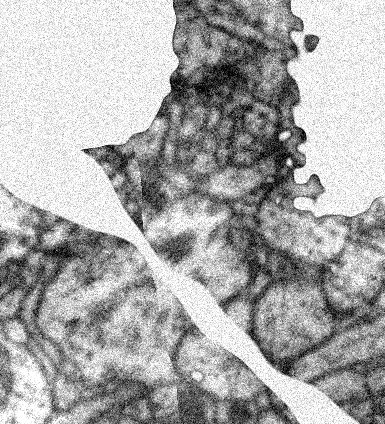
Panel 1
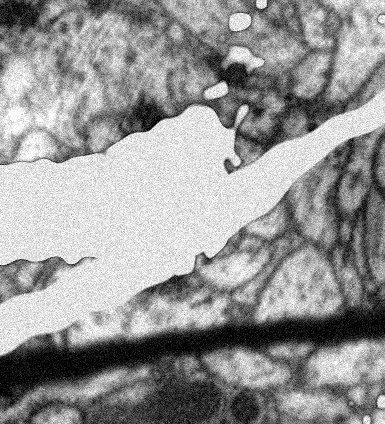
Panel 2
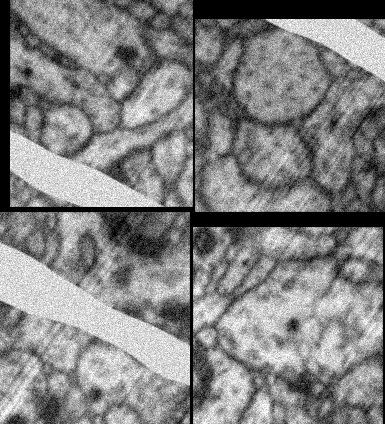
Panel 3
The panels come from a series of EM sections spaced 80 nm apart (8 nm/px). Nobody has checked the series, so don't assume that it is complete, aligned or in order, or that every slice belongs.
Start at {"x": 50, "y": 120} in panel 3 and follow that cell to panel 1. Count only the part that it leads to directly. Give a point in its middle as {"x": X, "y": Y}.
{"x": 261, "y": 120}

